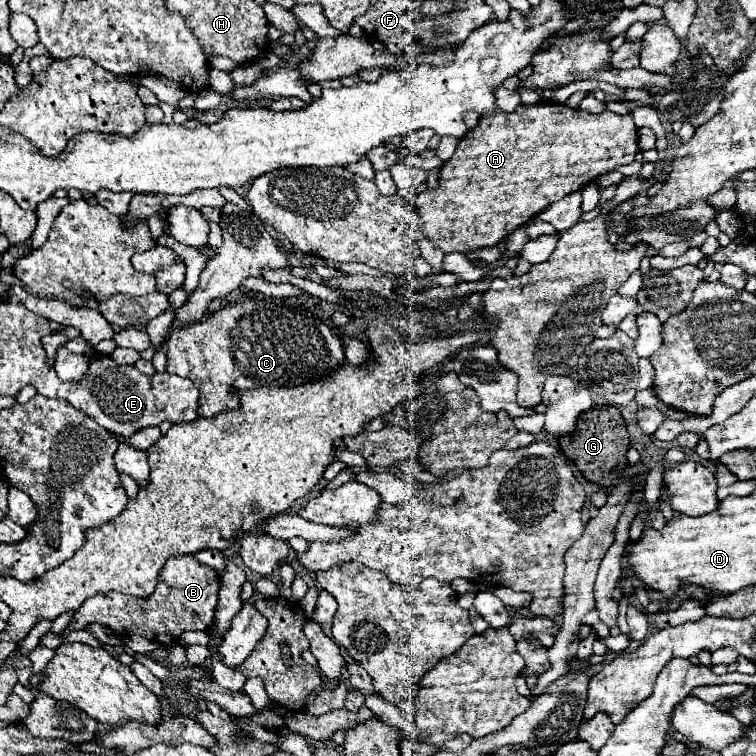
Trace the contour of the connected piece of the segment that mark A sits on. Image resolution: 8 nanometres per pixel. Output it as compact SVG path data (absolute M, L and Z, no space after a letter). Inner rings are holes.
M556 102L520 104L510 114L502 110L490 112L490 116L480 116L478 126L466 132L458 142L454 156L440 170L440 184L434 190L418 194L416 208L420 214L420 230L444 254L460 252L470 256L484 246L496 246L518 226L540 214L552 202L562 200L566 194L582 190L598 176L608 174L622 164L632 164L638 150L632 114L614 114L610 110L590 114Z

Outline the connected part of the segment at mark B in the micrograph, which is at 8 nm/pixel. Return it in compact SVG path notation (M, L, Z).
M176 556L164 564L158 576L158 586L152 596L136 598L118 592L96 594L78 608L78 612L70 620L70 626L82 630L88 624L98 622L114 630L118 636L122 636L124 630L128 636L138 634L142 638L152 640L154 634L154 638L160 644L172 644L186 630L208 630L214 624L218 590L220 590L220 576L214 568L196 562L192 556Z

